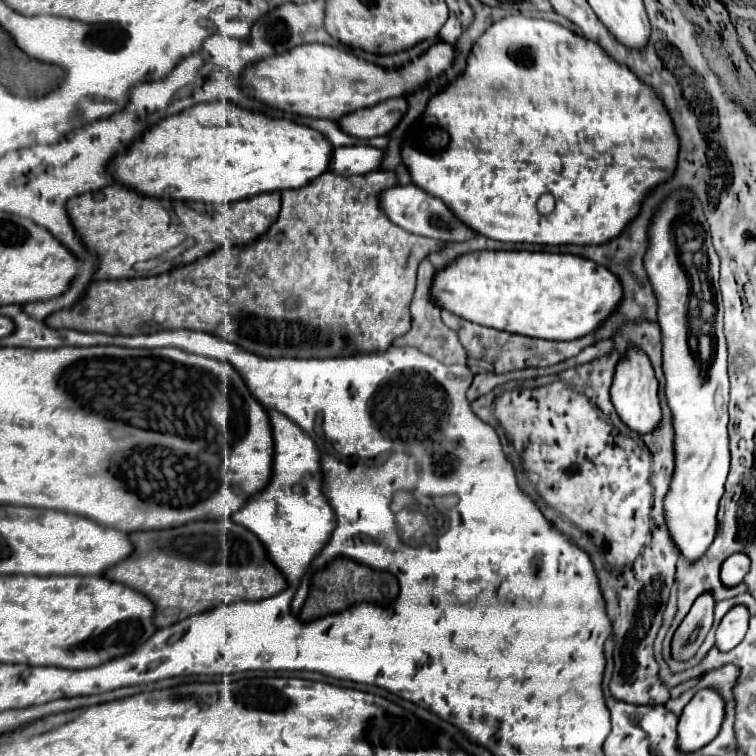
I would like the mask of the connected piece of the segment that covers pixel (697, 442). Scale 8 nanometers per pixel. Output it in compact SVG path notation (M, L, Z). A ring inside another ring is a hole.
M685 188L677 190L669 200L663 202L661 210L653 218L653 222L649 226L649 250L645 254L645 270L649 274L649 280L653 284L657 300L659 300L659 326L661 326L661 334L663 334L663 372L665 372L665 380L667 380L665 392L667 392L669 408L673 412L673 426L675 426L675 474L673 474L669 494L665 496L667 526L669 526L669 532L675 540L677 550L683 552L691 562L695 562L701 554L705 554L705 550L713 542L715 528L717 528L717 518L715 518L717 506L719 506L719 500L723 496L723 486L725 486L725 478L729 472L729 440L727 440L729 378L727 378L727 346L725 346L725 334L723 334L723 308L721 308L721 298L719 298L719 258L717 258L717 252L713 250L713 244L711 244L711 234L709 234L709 226L707 226L701 202L689 190L685 190Z

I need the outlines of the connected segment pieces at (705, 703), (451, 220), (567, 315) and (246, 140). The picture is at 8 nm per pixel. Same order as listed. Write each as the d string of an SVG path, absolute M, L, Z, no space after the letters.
M715 688L697 690L693 700L679 716L679 742L681 750L693 752L709 744L721 730L725 718L725 698Z
M415 184L409 186L395 186L389 188L381 194L381 208L387 212L389 220L395 222L397 226L405 228L411 234L417 236L425 236L425 238L435 238L441 242L467 242L471 238L475 238L475 230L469 228L467 224L463 224L447 206L445 202L441 202L439 198L427 194L425 190L421 190Z
M471 252L433 280L437 304L481 326L543 340L577 340L593 334L621 304L621 280L605 266L573 254Z
M229 100L197 104L185 114L161 120L145 138L113 162L113 180L145 196L229 204L263 192L301 188L331 166L333 144L317 130L293 119L267 116Z

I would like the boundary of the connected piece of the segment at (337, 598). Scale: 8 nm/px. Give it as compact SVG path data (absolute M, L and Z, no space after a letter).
M337 558L329 564L327 570L313 576L313 586L311 586L309 598L307 598L299 618L303 622L313 622L327 614L343 612L359 602L373 602L379 606L389 606L389 602L393 602L397 598L397 594L399 594L399 584L393 574L387 576L387 572L377 572L377 570L357 564L349 558Z

